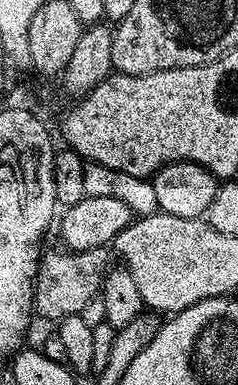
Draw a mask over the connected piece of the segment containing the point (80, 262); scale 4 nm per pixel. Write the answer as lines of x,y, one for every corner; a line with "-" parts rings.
48,249
39,259
37,276
35,277
35,308
34,313
43,318
58,320
74,314
81,314
82,309
101,294
103,279
107,277
106,249
97,250
59,250

